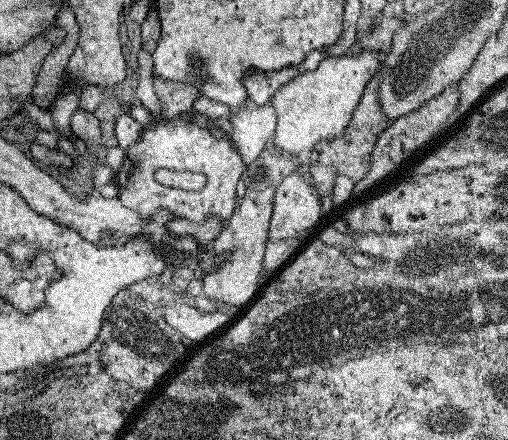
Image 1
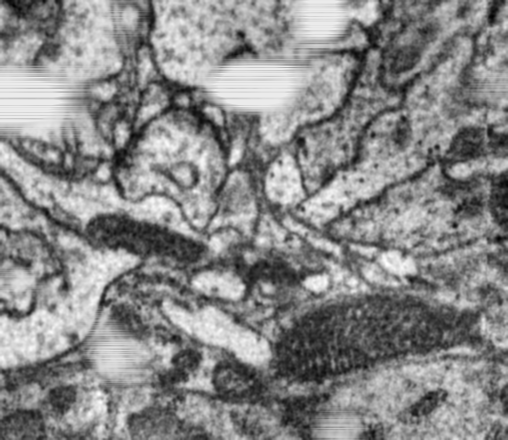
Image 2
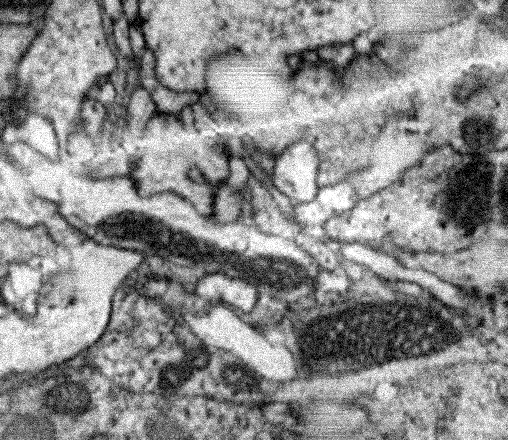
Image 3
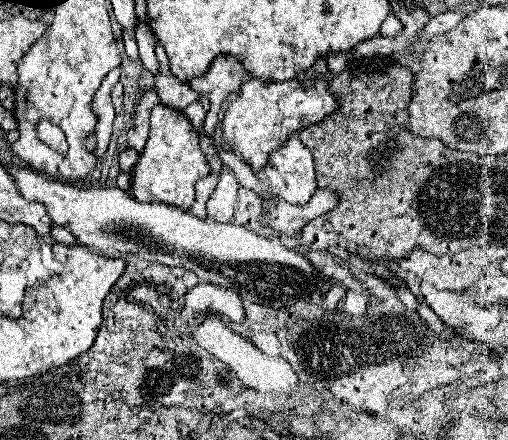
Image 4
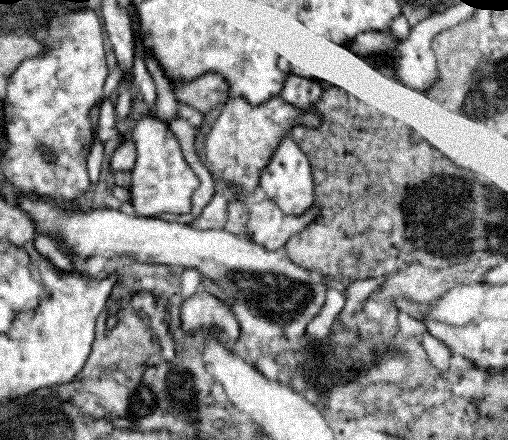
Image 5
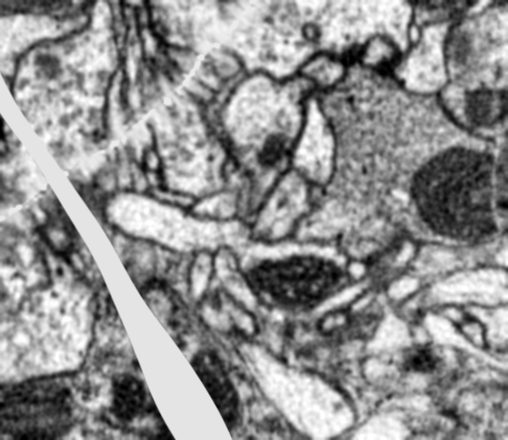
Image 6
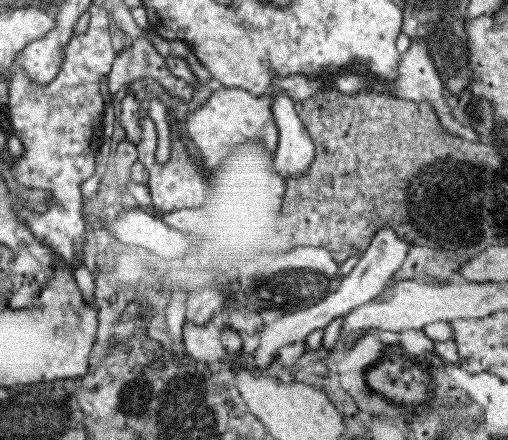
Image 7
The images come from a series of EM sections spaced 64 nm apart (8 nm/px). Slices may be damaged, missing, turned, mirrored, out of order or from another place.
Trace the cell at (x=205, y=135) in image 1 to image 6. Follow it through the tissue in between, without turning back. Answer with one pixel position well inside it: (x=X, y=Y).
(x=193, y=164)

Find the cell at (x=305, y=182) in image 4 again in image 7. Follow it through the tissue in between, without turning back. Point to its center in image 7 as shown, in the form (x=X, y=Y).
(x=296, y=152)

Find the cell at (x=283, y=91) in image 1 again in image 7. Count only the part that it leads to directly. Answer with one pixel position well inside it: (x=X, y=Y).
(x=237, y=139)

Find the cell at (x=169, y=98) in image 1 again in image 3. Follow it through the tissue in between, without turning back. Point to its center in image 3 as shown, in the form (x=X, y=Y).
(x=143, y=107)

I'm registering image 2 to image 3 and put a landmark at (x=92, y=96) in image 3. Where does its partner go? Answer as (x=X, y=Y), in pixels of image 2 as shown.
(x=101, y=93)

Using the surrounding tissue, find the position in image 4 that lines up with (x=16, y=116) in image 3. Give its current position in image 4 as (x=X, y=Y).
(x=25, y=113)

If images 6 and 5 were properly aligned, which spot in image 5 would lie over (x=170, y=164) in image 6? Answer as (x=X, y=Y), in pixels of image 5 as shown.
(x=147, y=190)

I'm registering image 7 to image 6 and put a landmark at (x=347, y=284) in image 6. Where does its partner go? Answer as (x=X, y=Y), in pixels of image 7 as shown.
(x=334, y=292)

